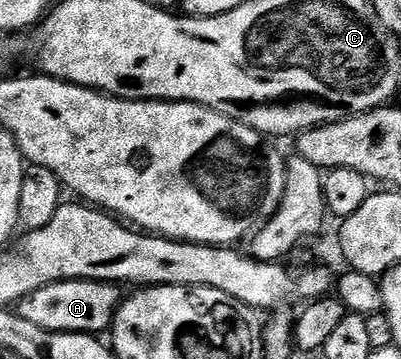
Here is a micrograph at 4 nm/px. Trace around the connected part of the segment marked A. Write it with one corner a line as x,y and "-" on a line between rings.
52,281
18,302
20,317
54,333
90,333
110,330
116,309
121,304
120,286
106,281

